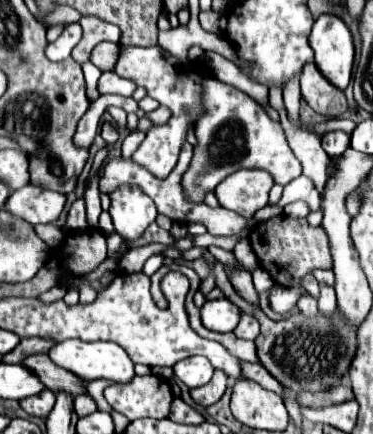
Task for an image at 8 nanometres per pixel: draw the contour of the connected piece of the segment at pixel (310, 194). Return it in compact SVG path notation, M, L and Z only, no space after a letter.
M299 175L297 179L293 179L285 189L283 189L283 197L279 201L279 207L285 207L293 201L305 201L309 203L309 211L317 211L319 209L319 191L315 189L315 183L305 177Z

